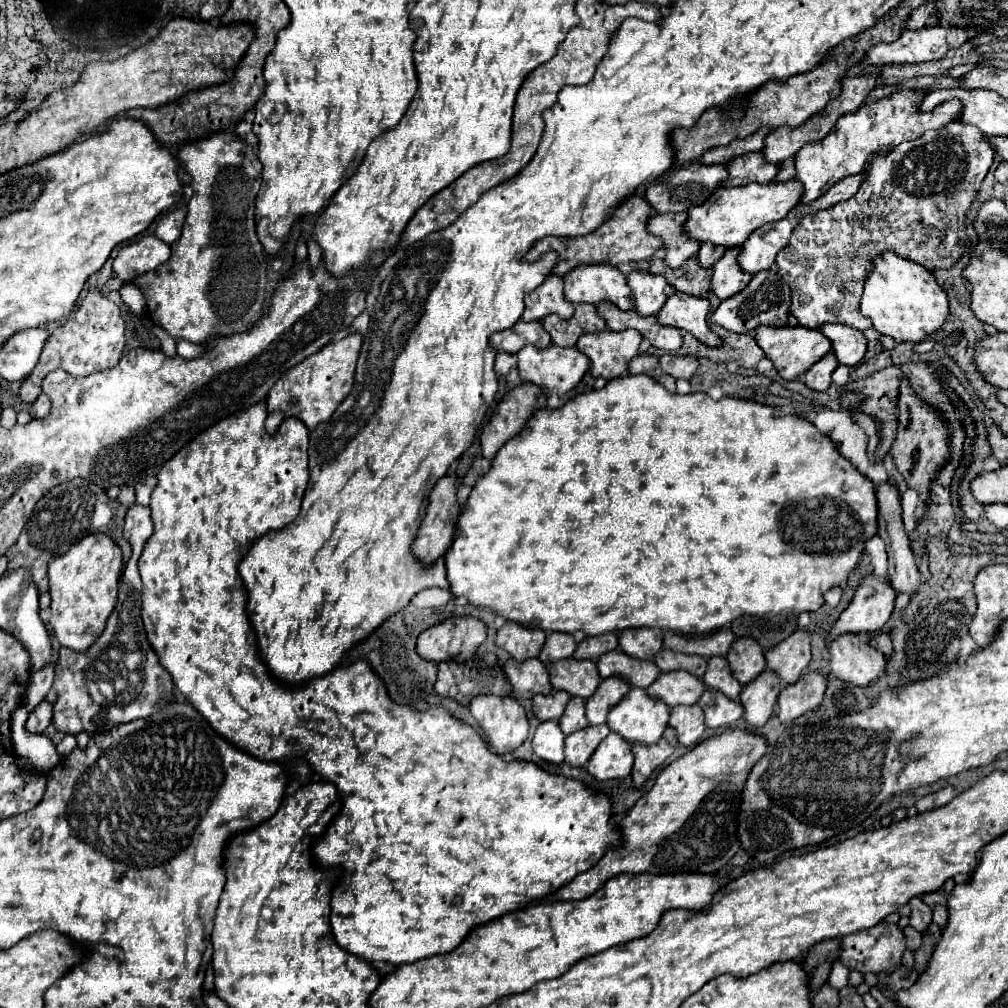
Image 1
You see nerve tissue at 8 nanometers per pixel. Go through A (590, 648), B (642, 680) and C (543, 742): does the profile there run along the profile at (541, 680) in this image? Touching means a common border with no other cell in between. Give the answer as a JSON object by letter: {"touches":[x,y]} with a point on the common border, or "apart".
{"A":"apart","B":"apart","C":"apart"}

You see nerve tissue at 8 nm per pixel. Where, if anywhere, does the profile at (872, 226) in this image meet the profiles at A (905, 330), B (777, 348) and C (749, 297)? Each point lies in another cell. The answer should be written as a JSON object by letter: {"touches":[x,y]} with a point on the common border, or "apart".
{"A":{"touches":[870,270]},"B":{"touches":[808,327]},"C":{"touches":[788,286]}}

